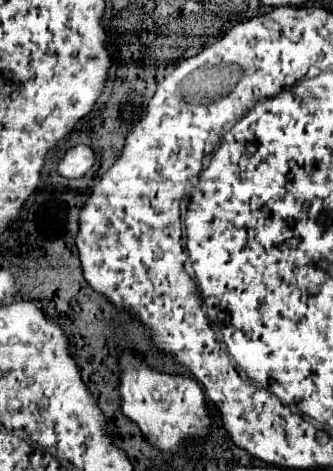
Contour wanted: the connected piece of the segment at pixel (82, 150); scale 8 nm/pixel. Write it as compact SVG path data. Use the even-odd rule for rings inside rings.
M74 146L66 152L58 164L58 172L66 178L82 178L96 162L96 154L90 146Z

